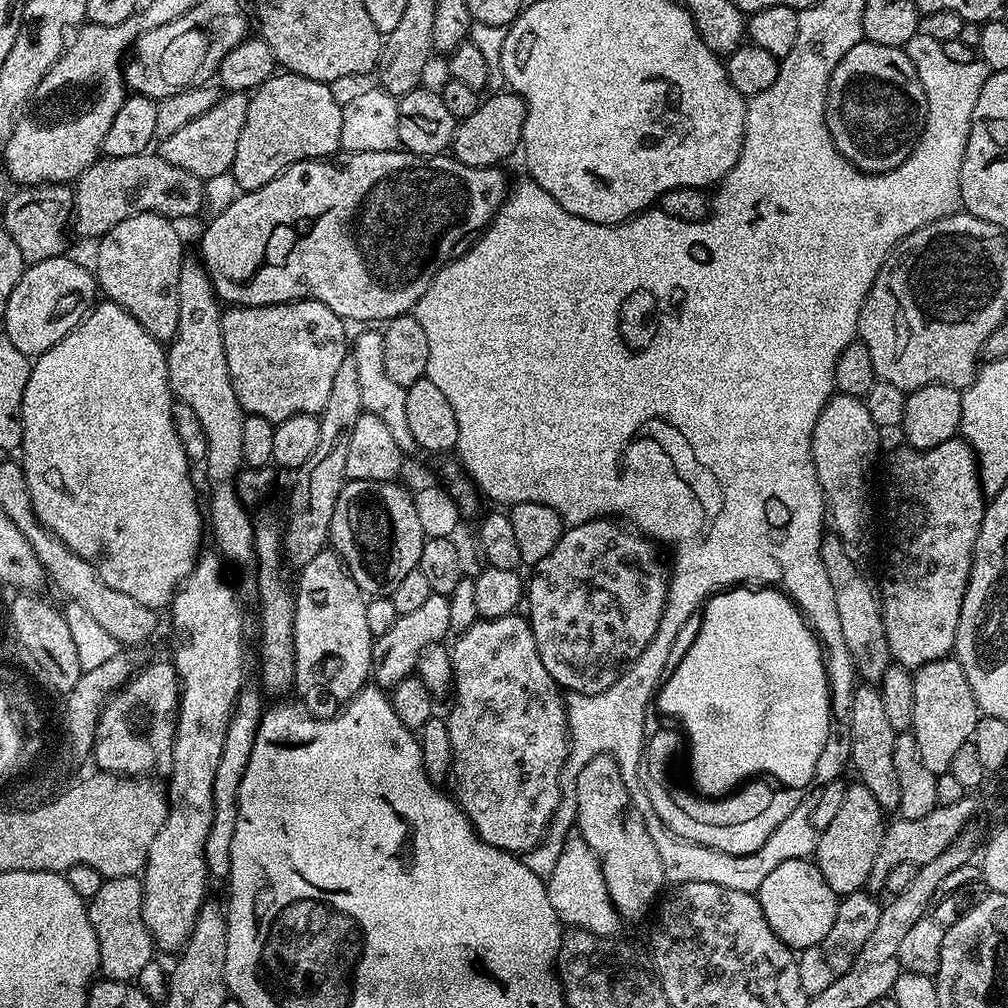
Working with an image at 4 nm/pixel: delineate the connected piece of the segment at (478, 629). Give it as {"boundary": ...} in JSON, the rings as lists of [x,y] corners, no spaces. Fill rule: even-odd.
{"boundary":[[[513,614],[502,616],[493,620],[477,619],[467,630],[459,633],[455,637],[456,645],[451,645],[450,655],[452,658],[452,683],[456,701],[452,704],[452,709],[446,713],[446,721],[450,736],[450,746],[452,747],[452,764],[450,771],[451,795],[457,804],[460,805],[476,833],[482,837],[486,843],[495,848],[501,848],[503,852],[513,854],[525,854],[533,847],[539,845],[545,839],[549,831],[548,823],[552,820],[554,808],[558,804],[558,792],[560,793],[560,771],[568,754],[567,727],[569,718],[565,712],[565,697],[559,684],[546,674],[546,666],[542,666],[542,658],[538,654],[538,646],[534,642],[532,625],[528,623],[523,615]]]}

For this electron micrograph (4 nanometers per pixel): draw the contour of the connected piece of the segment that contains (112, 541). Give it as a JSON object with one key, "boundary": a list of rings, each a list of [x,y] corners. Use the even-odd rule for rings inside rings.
{"boundary":[[[111,302],[97,303],[81,320],[80,325],[70,330],[66,338],[62,338],[62,342],[50,346],[50,350],[35,357],[32,373],[26,382],[26,394],[22,398],[24,433],[18,449],[18,463],[24,472],[26,490],[40,525],[49,528],[74,554],[95,566],[96,573],[102,578],[102,582],[106,582],[106,586],[114,586],[114,590],[122,590],[122,594],[130,594],[130,598],[135,598],[137,602],[142,602],[142,606],[153,610],[167,609],[171,605],[176,589],[190,575],[196,565],[196,557],[202,552],[202,547],[200,548],[202,504],[201,501],[200,504],[196,501],[196,488],[192,485],[191,474],[188,473],[190,461],[186,450],[182,450],[182,444],[178,442],[178,434],[174,430],[173,403],[165,345],[154,339],[129,312],[122,310],[122,306]]]}

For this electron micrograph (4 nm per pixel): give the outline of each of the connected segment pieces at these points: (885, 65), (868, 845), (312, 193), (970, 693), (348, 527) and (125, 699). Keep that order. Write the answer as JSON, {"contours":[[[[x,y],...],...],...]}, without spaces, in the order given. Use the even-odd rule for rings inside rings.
{"contours":[[[[861,42],[836,63],[824,98],[824,117],[834,146],[861,172],[889,172],[914,150],[928,116],[918,70],[904,48]]],[[[859,782],[849,783],[838,815],[832,819],[830,826],[826,826],[819,833],[814,853],[814,862],[822,878],[826,878],[826,886],[830,886],[830,890],[834,890],[837,897],[849,896],[867,885],[885,827],[886,814],[878,806],[878,798],[870,794],[866,785]]],[[[393,150],[391,152],[345,151],[343,154],[337,155],[335,158],[303,160],[297,164],[291,164],[291,166],[289,166],[282,174],[278,174],[273,178],[273,180],[266,182],[266,186],[245,191],[226,210],[215,213],[215,215],[211,217],[212,221],[209,222],[208,229],[206,229],[200,236],[200,253],[198,253],[198,259],[200,263],[203,264],[205,270],[207,270],[208,277],[212,279],[212,289],[216,291],[217,297],[219,297],[225,305],[243,306],[246,308],[266,306],[267,304],[290,304],[294,300],[317,300],[326,306],[330,306],[330,310],[334,310],[334,314],[338,314],[341,320],[345,322],[351,322],[351,320],[380,320],[379,322],[387,322],[394,319],[396,316],[411,313],[413,309],[415,309],[416,304],[422,298],[422,294],[426,294],[426,290],[430,286],[432,279],[434,279],[438,274],[438,270],[456,259],[457,256],[461,256],[463,252],[467,252],[468,249],[476,243],[478,239],[477,234],[483,233],[484,229],[496,219],[500,210],[500,205],[504,203],[506,195],[510,190],[510,184],[509,181],[504,181],[504,176],[499,172],[501,170],[499,167],[493,166],[490,168],[479,168],[478,166],[466,166],[448,154],[429,156],[421,159],[419,162],[412,162],[416,164],[408,164],[408,160],[410,161],[409,153],[404,150]]],[[[954,658],[935,660],[919,669],[912,681],[914,722],[910,730],[918,742],[918,754],[922,754],[922,763],[931,772],[939,774],[949,771],[954,754],[961,749],[963,743],[971,741],[974,726],[982,715],[974,698],[974,690],[970,690],[970,682],[966,682],[966,674]]],[[[349,479],[338,494],[338,502],[334,506],[334,516],[328,530],[331,551],[337,552],[344,567],[354,578],[354,582],[365,597],[391,596],[392,591],[410,574],[410,570],[419,568],[425,534],[418,522],[416,501],[411,491],[400,485],[400,482],[387,480]]],[[[160,660],[157,664],[148,664],[144,669],[137,671],[135,675],[133,675],[132,679],[128,681],[127,684],[124,685],[123,688],[119,689],[109,699],[108,703],[105,704],[103,710],[100,711],[100,721],[98,722],[98,726],[96,727],[96,740],[92,743],[92,751],[91,755],[93,757],[96,756],[96,765],[95,767],[102,772],[115,772],[117,774],[152,774],[152,771],[155,770],[156,767],[159,766],[160,763],[167,761],[172,754],[172,743],[174,742],[174,738],[176,737],[176,715],[180,713],[180,675],[176,673],[175,663],[169,662],[168,664],[164,660]],[[141,708],[144,711],[144,736],[139,736],[138,733],[132,729],[132,715],[135,714],[136,711]]]]}

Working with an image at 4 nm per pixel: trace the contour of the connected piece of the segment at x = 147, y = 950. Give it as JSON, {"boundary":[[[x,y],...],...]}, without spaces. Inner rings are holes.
{"boundary":[[[114,876],[105,879],[102,888],[87,901],[90,926],[94,926],[98,938],[99,971],[107,979],[135,981],[135,976],[152,960],[154,945],[142,918],[143,898],[144,889],[136,876]]]}

